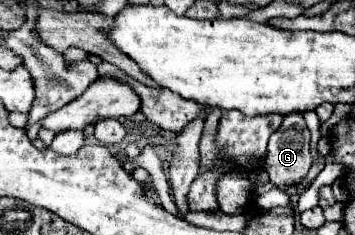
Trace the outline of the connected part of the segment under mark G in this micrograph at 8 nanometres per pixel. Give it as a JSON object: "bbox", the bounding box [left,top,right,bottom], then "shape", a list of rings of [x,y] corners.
{"bbox":[265,113,311,197],"shape":[[[293,113],[287,115],[281,123],[281,127],[271,135],[269,145],[267,145],[267,155],[265,155],[265,171],[269,173],[271,183],[281,189],[283,193],[287,193],[289,197],[297,197],[301,195],[307,187],[303,185],[309,167],[311,167],[311,149],[309,149],[309,129],[305,125],[303,115]]]}

